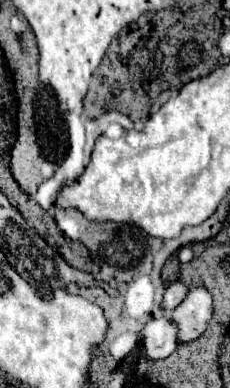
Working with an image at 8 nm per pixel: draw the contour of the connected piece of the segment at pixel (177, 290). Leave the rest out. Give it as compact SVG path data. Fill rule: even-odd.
M180 281L168 285L166 291L164 291L164 297L162 297L162 309L164 311L172 311L174 307L178 307L182 303L186 293L188 293L188 289Z

